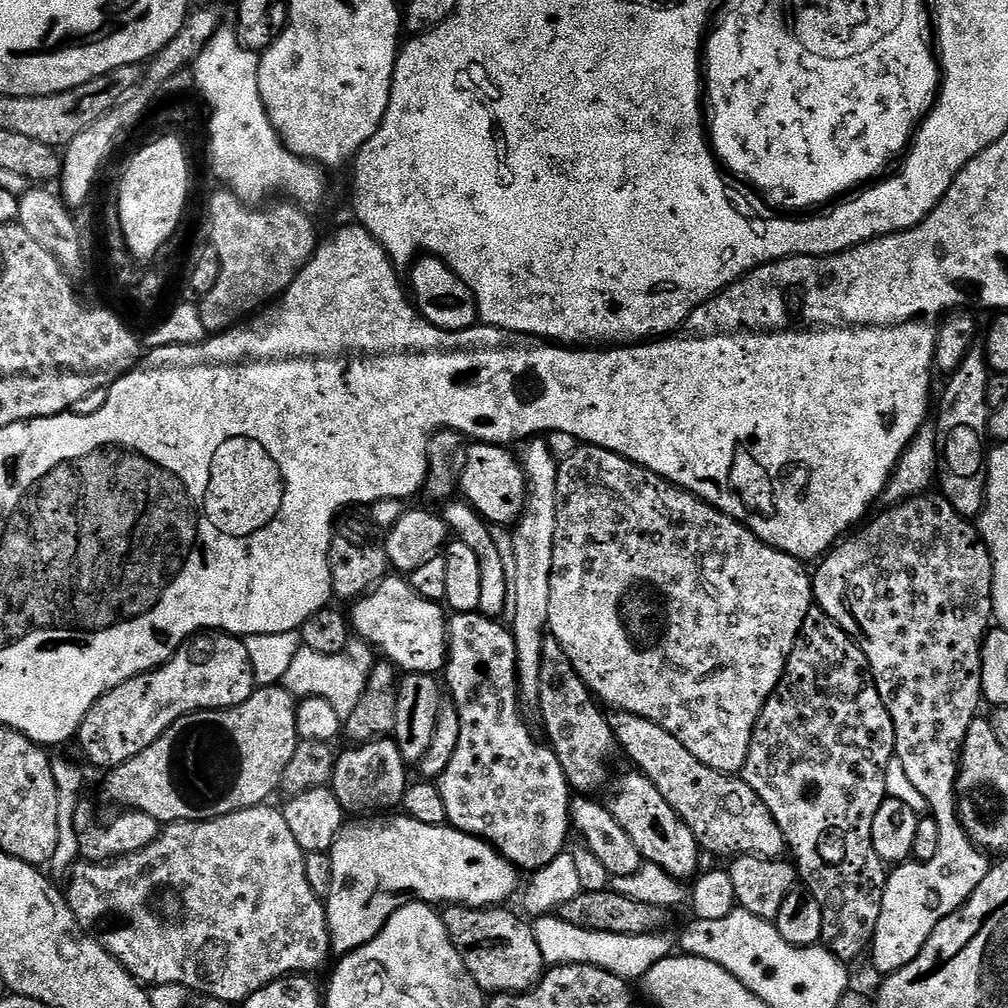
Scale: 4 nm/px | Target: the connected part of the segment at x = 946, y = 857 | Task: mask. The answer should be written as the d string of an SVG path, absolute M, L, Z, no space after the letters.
M939 494L913 496L910 500L901 500L899 504L885 507L885 509L877 520L869 519L863 527L853 531L843 542L837 543L819 561L820 569L812 576L812 594L815 603L847 636L851 636L866 654L878 694L894 722L895 759L902 762L910 783L918 789L922 798L926 798L928 812L931 819L938 822L940 831L938 854L934 854L934 858L901 862L888 872L888 881L882 894L882 914L878 914L878 926L874 926L874 938L870 945L872 964L880 971L880 974L897 972L902 970L902 966L910 966L910 962L914 962L914 958L918 958L918 954L922 954L922 946L926 946L926 942L930 938L930 934L934 934L938 922L942 922L947 916L957 912L967 902L970 894L974 894L974 890L978 886L982 886L982 878L986 878L990 867L989 853L977 848L975 842L968 837L966 830L960 824L960 815L956 809L956 780L960 776L960 757L964 751L964 739L973 720L977 719L979 712L976 711L979 710L980 704L982 705L980 694L982 690L982 646L984 636L990 631L990 625L994 620L992 614L992 556L984 545L984 539L980 537L979 527L973 521L959 516L954 510L954 506L950 506L948 499Z

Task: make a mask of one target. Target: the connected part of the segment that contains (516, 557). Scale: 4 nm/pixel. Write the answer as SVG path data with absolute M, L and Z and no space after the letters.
M532 438L519 453L520 466L528 480L528 500L524 512L516 521L512 532L512 556L514 571L510 576L510 631L516 647L516 681L520 684L519 697L525 705L539 705L542 654L550 618L550 574L554 566L554 530L558 530L558 506L556 505L556 469L558 457L548 445L547 439Z

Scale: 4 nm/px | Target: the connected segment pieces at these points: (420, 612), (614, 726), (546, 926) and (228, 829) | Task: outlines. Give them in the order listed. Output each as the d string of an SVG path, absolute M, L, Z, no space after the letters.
M396 574L385 576L383 582L367 596L361 596L351 608L350 627L353 633L373 649L381 648L384 651L383 659L396 665L401 673L436 676L445 671L448 663L449 617L444 616L445 609L437 601L418 595L407 579Z
M613 711L608 716L608 725L614 734L619 751L625 752L636 763L633 764L635 771L650 778L650 782L658 786L658 794L662 794L662 798L670 802L674 814L678 814L678 818L682 818L682 822L690 826L694 838L705 853L713 852L716 856L728 856L727 858L765 856L771 860L779 860L785 855L784 835L778 822L774 822L762 798L758 798L758 794L754 794L752 787L739 775L719 772L698 762L698 758L694 758L694 754L690 754L690 750L686 750L686 746L682 746L682 742L678 742L674 734L670 734L670 730L662 730L662 726L650 722L650 718L642 718L638 714L629 712Z
M559 914L535 917L532 929L534 938L538 938L538 950L542 950L545 965L589 964L615 976L621 976L629 982L639 981L658 962L662 962L674 952L673 938L671 940L670 937L664 936L668 934L598 934L594 930L578 930L578 926L570 926L570 922L563 920Z
M261 806L259 808L243 808L213 820L184 820L181 824L167 825L160 837L150 846L129 856L121 856L107 862L77 862L72 865L67 877L66 895L68 905L74 918L82 926L82 930L93 936L135 980L145 986L153 984L180 984L193 993L201 992L201 997L221 1000L229 1006L243 1005L244 1001L262 990L275 980L297 974L316 974L328 960L332 948L334 952L334 936L330 931L328 910L325 901L314 890L310 890L310 882L306 882L306 853L294 838L290 826L286 826L286 818L279 807Z

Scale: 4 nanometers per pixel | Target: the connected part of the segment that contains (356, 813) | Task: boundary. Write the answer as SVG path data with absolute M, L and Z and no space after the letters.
M395 739L372 740L369 744L348 746L344 753L341 751L337 755L330 787L345 813L353 817L368 818L373 814L388 814L403 805L410 783L408 768Z

